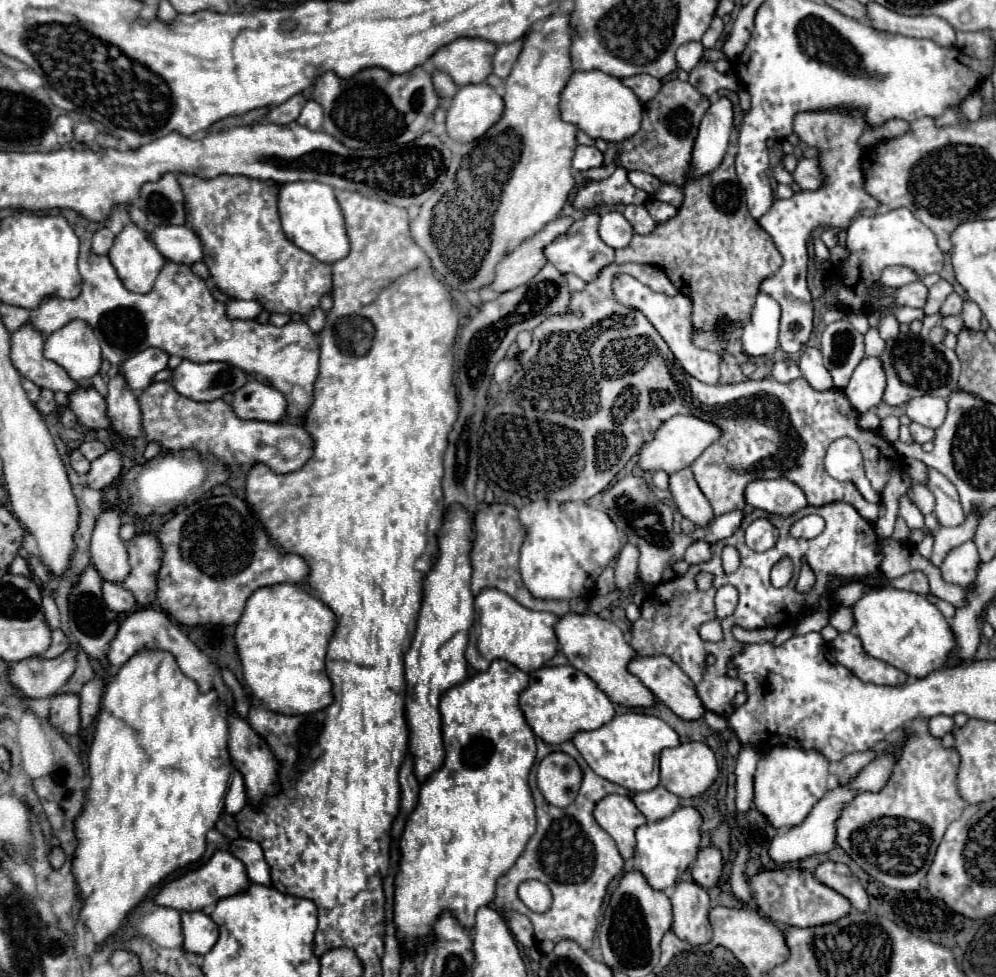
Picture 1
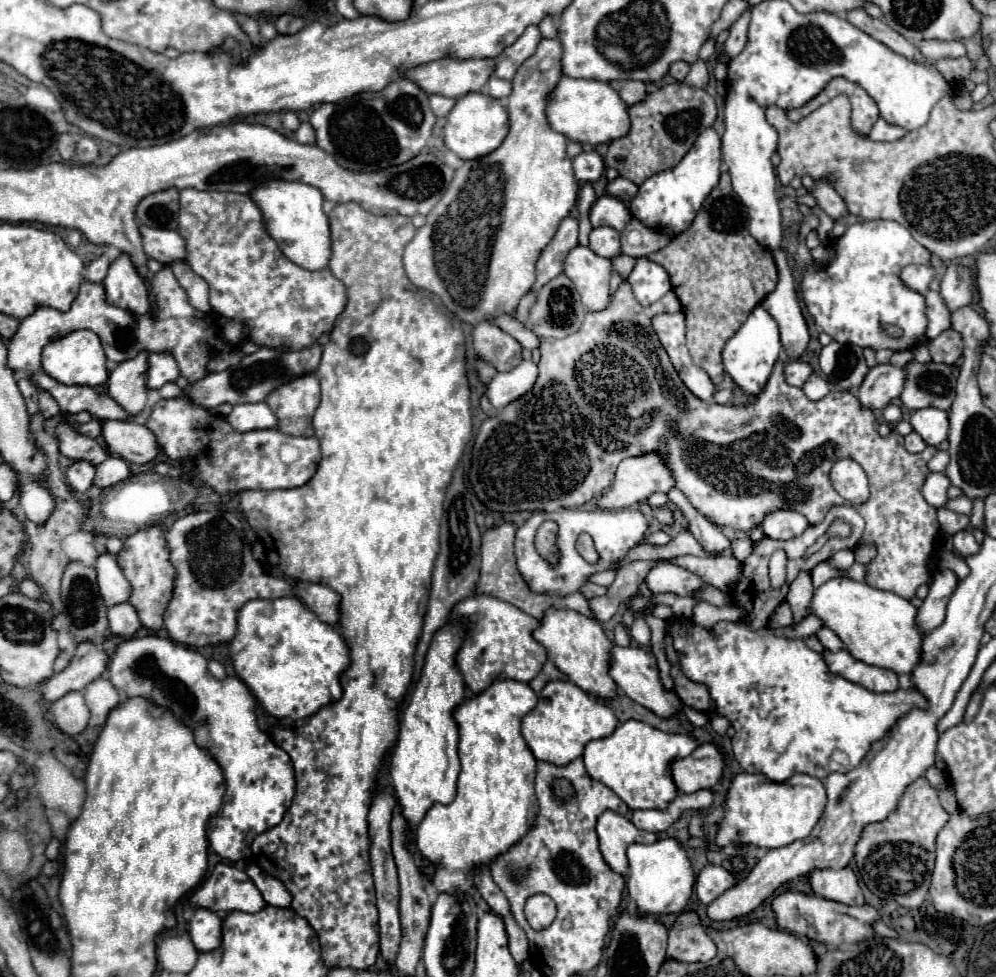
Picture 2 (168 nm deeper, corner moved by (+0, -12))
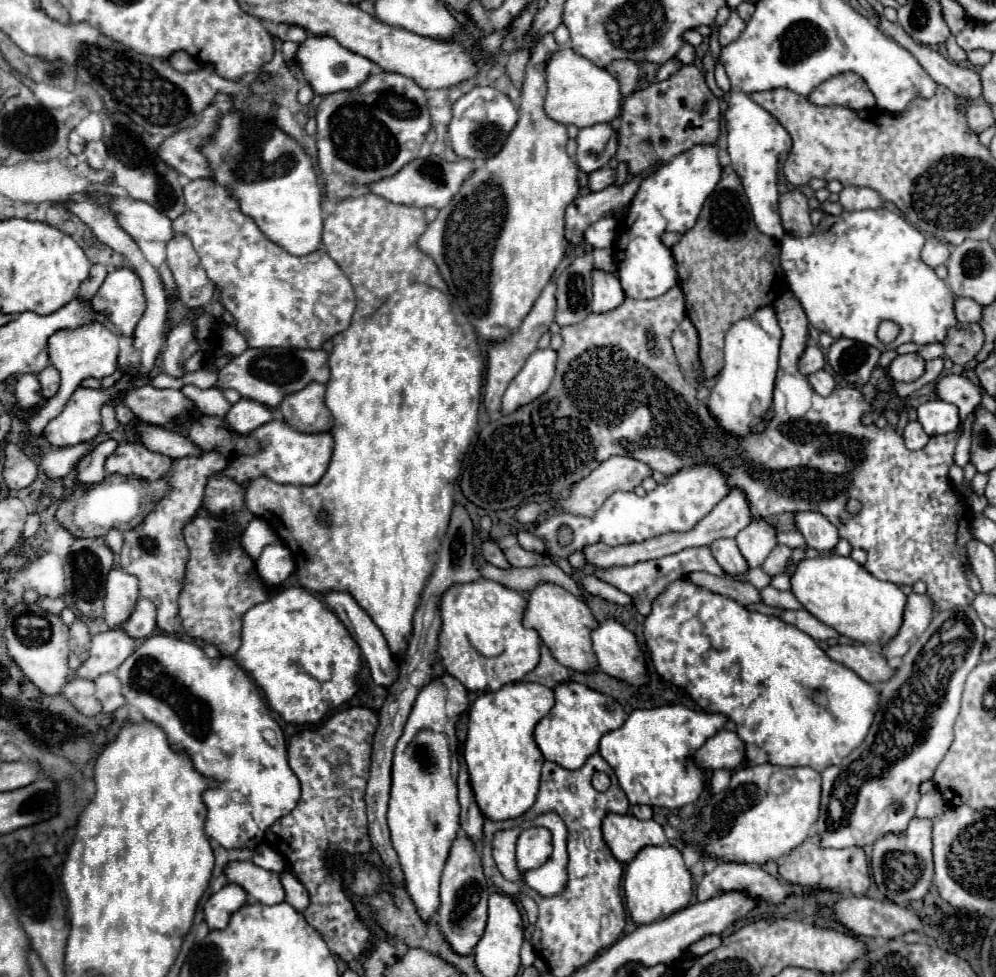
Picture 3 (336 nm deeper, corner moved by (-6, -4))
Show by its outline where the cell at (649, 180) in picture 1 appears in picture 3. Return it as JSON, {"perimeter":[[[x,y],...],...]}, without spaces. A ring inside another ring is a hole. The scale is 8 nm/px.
{"perimeter":[[[604,166],[604,168],[590,174],[590,190],[594,190],[594,192],[604,190],[604,188],[614,184],[614,178],[616,178],[616,170]]]}

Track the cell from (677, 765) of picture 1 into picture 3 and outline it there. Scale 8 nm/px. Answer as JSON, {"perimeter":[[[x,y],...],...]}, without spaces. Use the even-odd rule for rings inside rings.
{"perimeter":[[[720,730],[694,754],[700,770],[734,770],[744,760],[744,742],[736,732]]]}

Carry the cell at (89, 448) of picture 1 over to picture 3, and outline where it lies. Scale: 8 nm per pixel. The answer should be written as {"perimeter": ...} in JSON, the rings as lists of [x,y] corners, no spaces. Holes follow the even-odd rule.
{"perimeter":[[[124,376],[120,382],[116,382],[112,388],[108,390],[92,390],[92,388],[78,388],[70,400],[66,402],[64,410],[48,422],[48,426],[44,428],[44,436],[50,444],[66,448],[66,446],[74,446],[80,442],[92,442],[100,432],[102,432],[102,422],[100,422],[100,408],[104,402],[108,402],[112,396],[118,396],[120,392],[128,390],[130,386],[130,376]]]}

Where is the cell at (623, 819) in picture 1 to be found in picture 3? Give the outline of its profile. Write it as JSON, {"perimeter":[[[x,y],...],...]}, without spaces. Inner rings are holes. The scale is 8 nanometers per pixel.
{"perimeter":[[[608,812],[602,822],[602,836],[618,862],[630,862],[644,846],[666,844],[664,828],[654,820],[638,820],[632,814]]]}

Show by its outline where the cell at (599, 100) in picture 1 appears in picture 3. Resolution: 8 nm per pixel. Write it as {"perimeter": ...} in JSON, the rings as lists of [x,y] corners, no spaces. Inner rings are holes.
{"perimeter":[[[562,48],[552,54],[546,64],[548,94],[544,110],[560,124],[574,124],[578,128],[590,128],[596,124],[610,124],[620,116],[622,94],[618,80],[604,68],[596,68],[590,60],[584,60],[570,48]]]}

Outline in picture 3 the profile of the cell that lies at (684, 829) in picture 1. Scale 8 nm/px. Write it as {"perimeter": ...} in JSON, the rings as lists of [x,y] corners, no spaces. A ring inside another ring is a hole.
{"perimeter":[[[644,846],[626,868],[624,894],[636,924],[658,922],[686,908],[692,898],[692,874],[688,872],[680,850],[676,846]]]}

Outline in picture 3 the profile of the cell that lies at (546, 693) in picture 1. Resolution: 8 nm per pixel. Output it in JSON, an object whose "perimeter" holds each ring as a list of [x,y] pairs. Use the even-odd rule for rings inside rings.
{"perimeter":[[[562,682],[554,688],[556,704],[548,716],[544,716],[534,728],[534,740],[546,760],[560,764],[562,768],[576,770],[588,756],[598,750],[598,742],[604,732],[616,730],[624,724],[626,712],[622,706],[606,694],[600,694],[580,682]]]}

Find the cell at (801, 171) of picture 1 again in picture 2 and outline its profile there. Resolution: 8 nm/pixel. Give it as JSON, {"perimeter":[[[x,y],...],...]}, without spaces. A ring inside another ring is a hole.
{"perimeter":[[[818,180],[814,182],[814,188],[812,188],[812,196],[818,200],[818,206],[834,220],[838,218],[844,218],[848,216],[848,208],[846,208],[846,202],[838,196],[838,192],[830,186],[828,180]]]}

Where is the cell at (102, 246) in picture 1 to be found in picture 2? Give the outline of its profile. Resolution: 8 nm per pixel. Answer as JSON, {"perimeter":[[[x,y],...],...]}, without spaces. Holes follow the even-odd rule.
{"perimeter":[[[100,256],[96,258],[88,268],[86,268],[86,274],[84,274],[84,280],[88,282],[96,282],[100,284],[108,272],[108,266],[110,266],[110,260],[106,256]]]}

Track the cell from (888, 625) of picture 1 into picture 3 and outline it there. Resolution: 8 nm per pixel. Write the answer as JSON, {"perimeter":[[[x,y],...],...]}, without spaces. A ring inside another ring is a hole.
{"perimeter":[[[844,556],[806,558],[800,562],[796,574],[790,578],[796,600],[820,622],[832,626],[838,634],[854,642],[882,648],[900,630],[906,606],[906,594],[892,582],[874,578],[864,566]]]}

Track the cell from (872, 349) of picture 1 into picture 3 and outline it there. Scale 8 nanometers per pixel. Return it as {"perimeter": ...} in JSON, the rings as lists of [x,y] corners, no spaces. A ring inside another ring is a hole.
{"perimeter":[[[926,344],[922,348],[918,348],[918,354],[924,358],[924,360],[932,360],[932,358],[938,358],[938,356],[944,356],[944,348],[942,344]]]}

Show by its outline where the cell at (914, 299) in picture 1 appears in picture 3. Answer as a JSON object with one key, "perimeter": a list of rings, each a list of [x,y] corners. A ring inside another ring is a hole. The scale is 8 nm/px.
{"perimeter":[[[954,298],[954,314],[960,324],[966,322],[980,322],[980,304],[968,298]]]}

